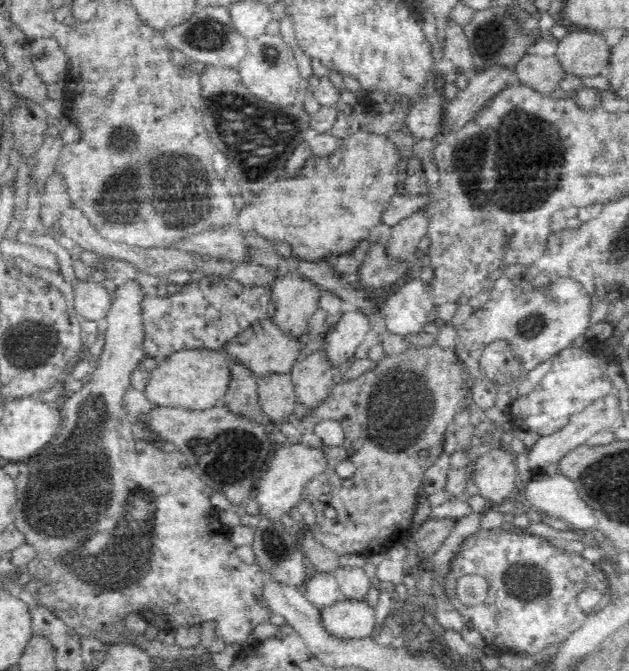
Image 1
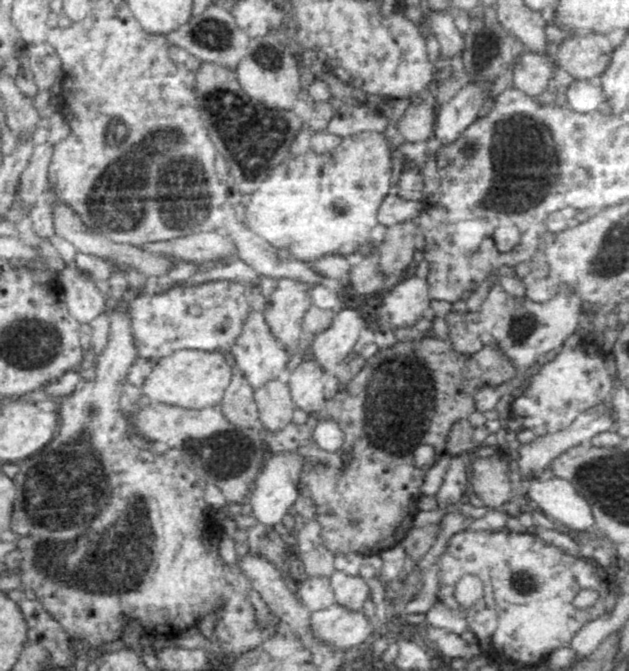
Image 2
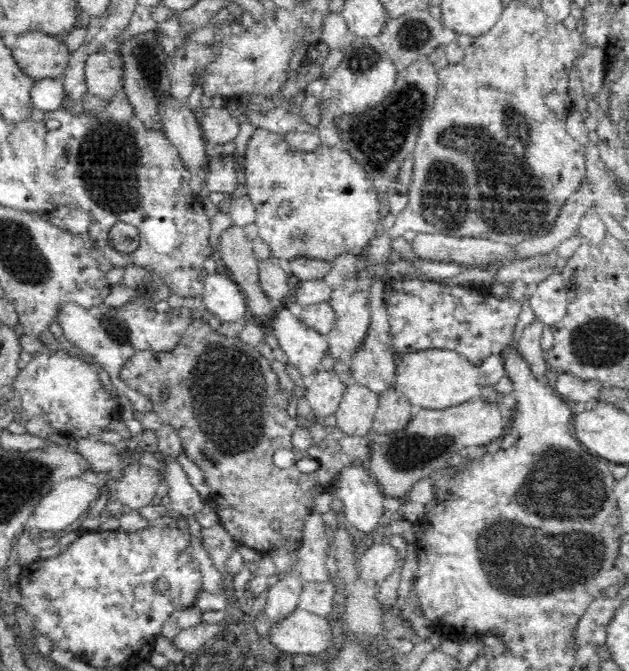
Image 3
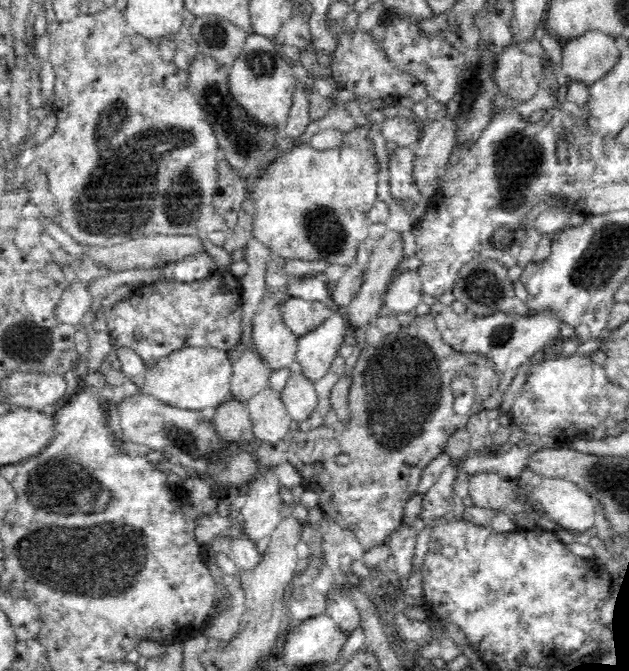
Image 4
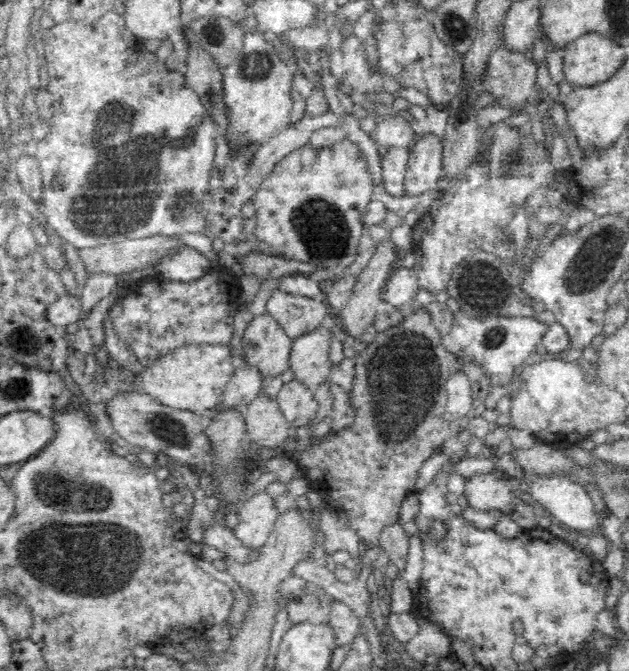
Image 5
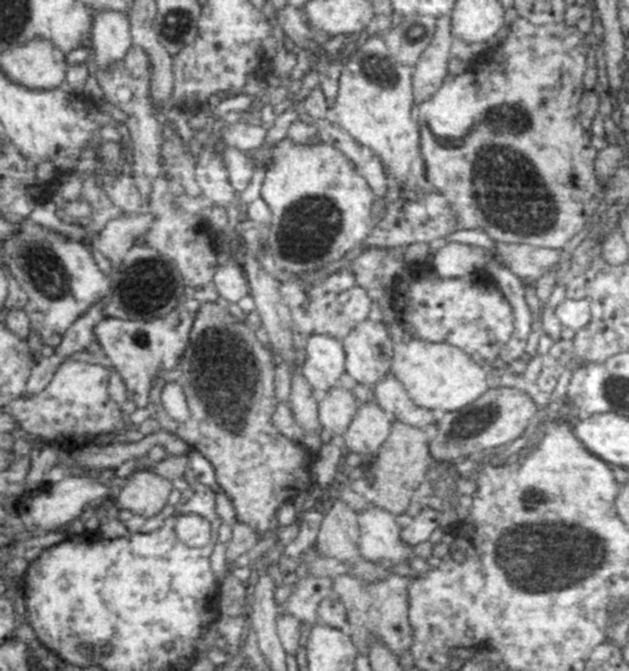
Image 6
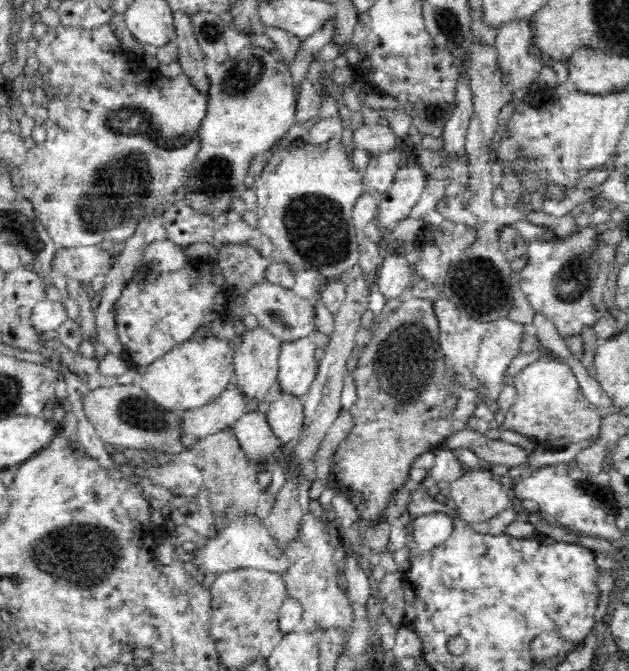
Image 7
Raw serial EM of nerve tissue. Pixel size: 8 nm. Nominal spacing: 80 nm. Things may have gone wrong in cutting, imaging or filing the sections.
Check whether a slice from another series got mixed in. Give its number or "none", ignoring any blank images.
none

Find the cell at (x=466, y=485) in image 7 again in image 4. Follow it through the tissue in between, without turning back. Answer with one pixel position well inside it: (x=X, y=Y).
(x=490, y=490)

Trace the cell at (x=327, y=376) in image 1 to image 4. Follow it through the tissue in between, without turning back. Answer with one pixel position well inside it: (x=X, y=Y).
(x=300, y=396)

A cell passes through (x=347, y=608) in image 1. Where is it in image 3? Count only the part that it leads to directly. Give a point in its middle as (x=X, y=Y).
(x=299, y=633)

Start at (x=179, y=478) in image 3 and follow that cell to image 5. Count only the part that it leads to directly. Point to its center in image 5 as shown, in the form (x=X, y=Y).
(x=475, y=584)

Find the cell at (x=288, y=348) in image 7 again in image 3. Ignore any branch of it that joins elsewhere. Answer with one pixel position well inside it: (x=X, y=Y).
(x=305, y=349)

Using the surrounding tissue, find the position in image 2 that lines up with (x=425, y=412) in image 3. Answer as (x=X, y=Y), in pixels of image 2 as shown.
(x=203, y=412)

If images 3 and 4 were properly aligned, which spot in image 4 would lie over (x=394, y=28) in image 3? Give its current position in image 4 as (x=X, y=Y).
(x=234, y=28)

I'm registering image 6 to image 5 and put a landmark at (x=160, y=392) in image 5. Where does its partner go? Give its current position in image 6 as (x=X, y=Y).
(x=468, y=392)

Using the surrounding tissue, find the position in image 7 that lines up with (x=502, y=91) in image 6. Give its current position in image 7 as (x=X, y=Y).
(x=126, y=91)

